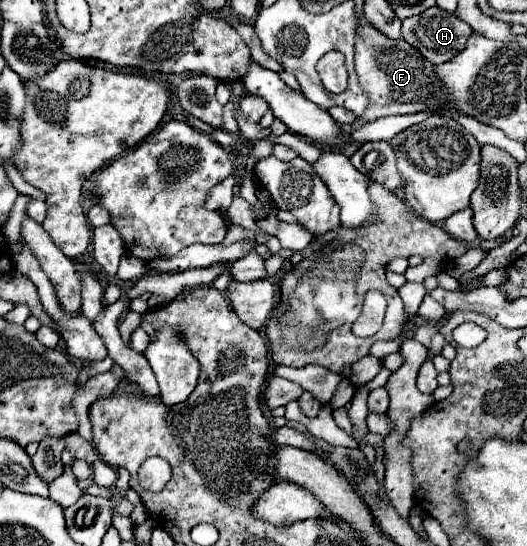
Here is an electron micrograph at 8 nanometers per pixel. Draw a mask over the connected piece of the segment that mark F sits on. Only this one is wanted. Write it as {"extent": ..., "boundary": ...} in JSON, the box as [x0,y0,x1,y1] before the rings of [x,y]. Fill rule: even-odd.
{"extent":[341,24,461,132],"boundary":[[[371,24],[357,26],[357,44],[355,44],[355,70],[359,76],[359,84],[369,96],[369,108],[363,118],[357,118],[353,124],[341,124],[343,132],[351,132],[359,128],[361,124],[367,124],[371,120],[377,120],[381,116],[391,114],[417,114],[417,112],[431,112],[431,114],[443,114],[443,110],[453,110],[461,114],[455,108],[453,92],[439,80],[435,66],[425,60],[413,46],[409,46],[405,40],[389,40],[383,34],[379,34]]]}

